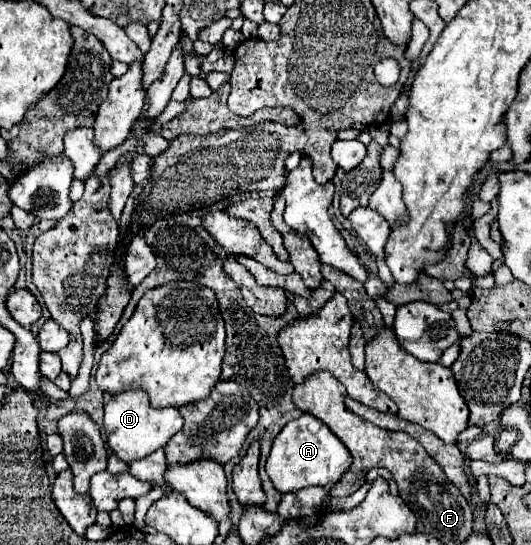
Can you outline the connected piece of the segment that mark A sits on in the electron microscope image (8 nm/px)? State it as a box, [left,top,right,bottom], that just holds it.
[266,412,352,494]

